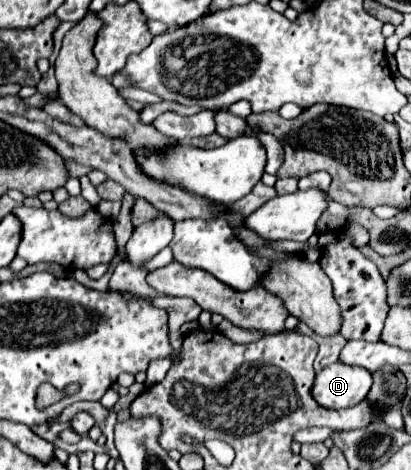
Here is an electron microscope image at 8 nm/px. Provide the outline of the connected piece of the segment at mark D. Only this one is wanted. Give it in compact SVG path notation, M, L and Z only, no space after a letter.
M332 363L322 369L312 385L316 403L328 409L346 409L362 403L370 391L372 375L362 367Z

